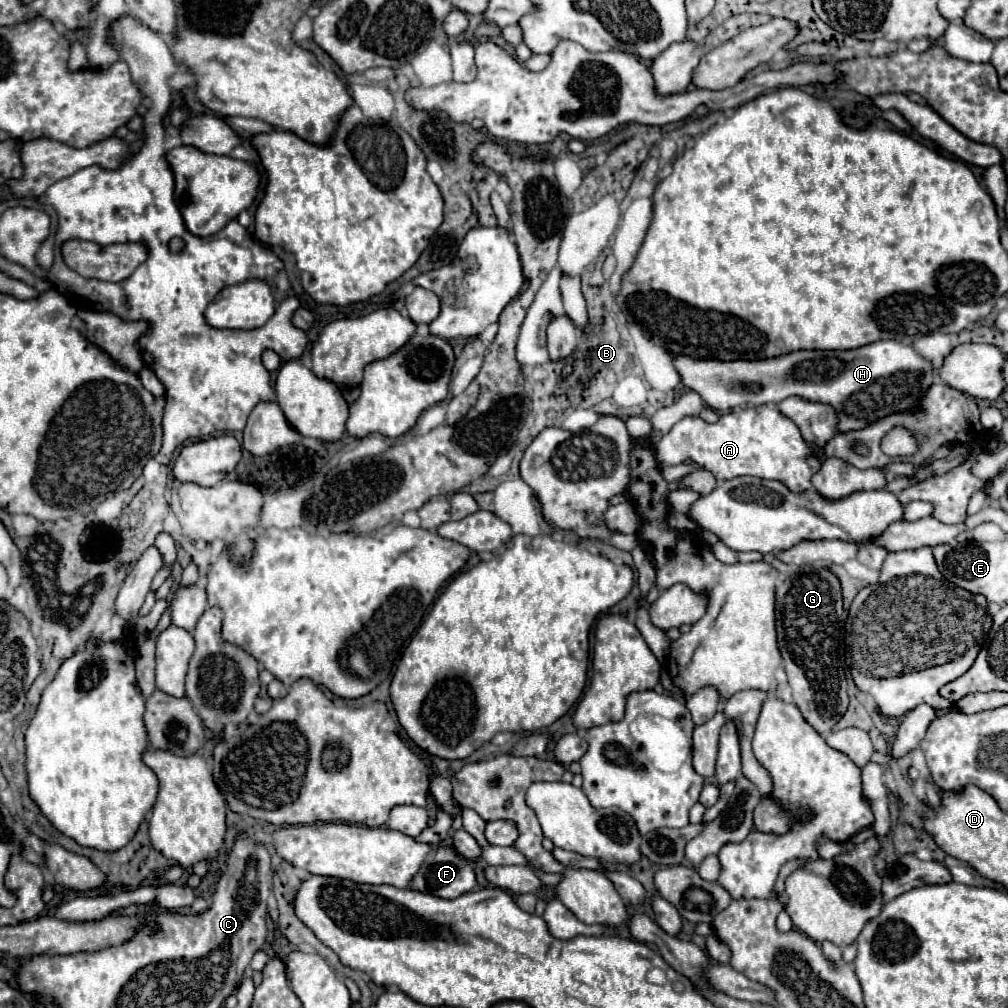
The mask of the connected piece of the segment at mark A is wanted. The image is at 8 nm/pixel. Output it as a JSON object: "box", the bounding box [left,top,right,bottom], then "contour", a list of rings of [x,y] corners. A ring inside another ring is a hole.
{"box":[651,406,821,492],"contour":[[[757,406],[721,414],[715,424],[699,416],[687,416],[677,422],[663,440],[651,444],[659,466],[697,464],[709,470],[717,480],[731,480],[737,476],[757,476],[781,480],[791,492],[805,492],[811,488],[809,478],[819,472],[821,458],[809,458],[809,446],[801,438],[799,428],[783,416],[775,406]]]}

